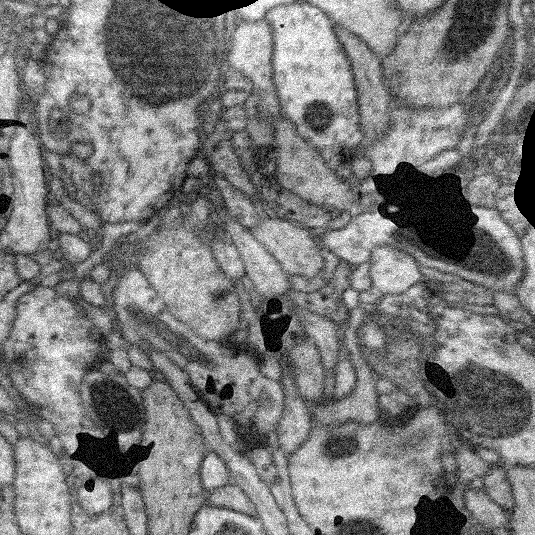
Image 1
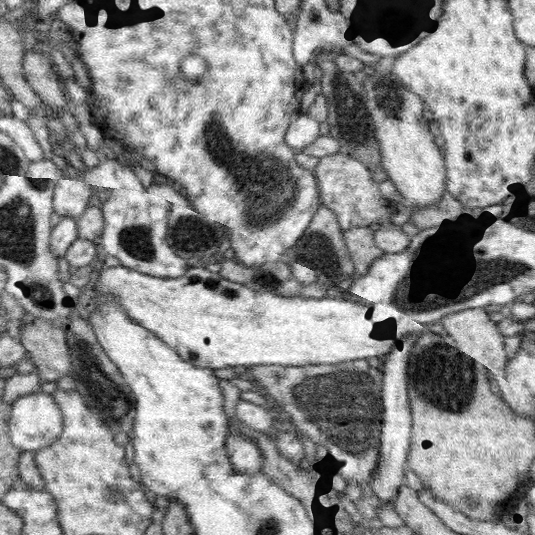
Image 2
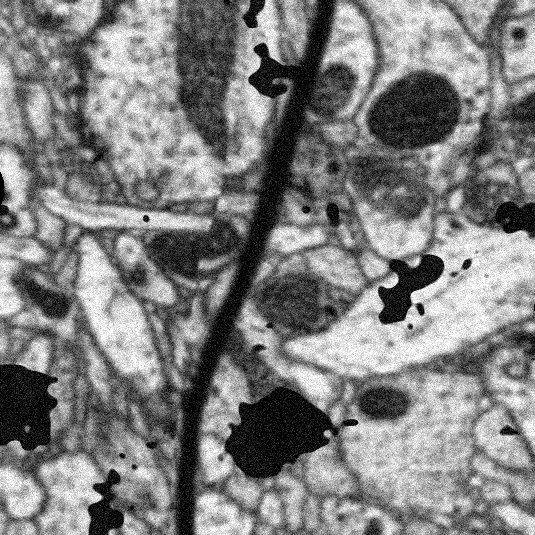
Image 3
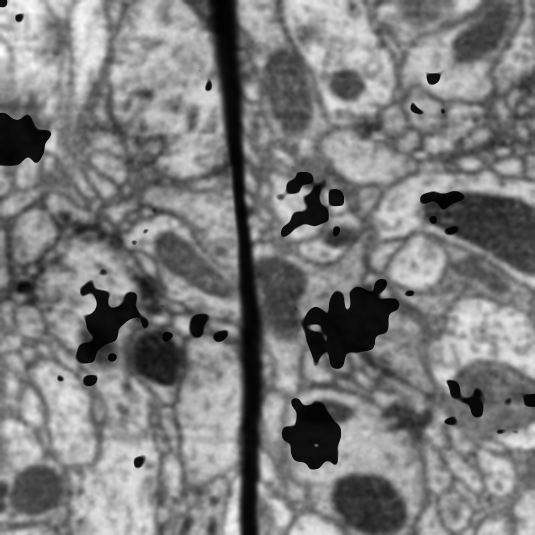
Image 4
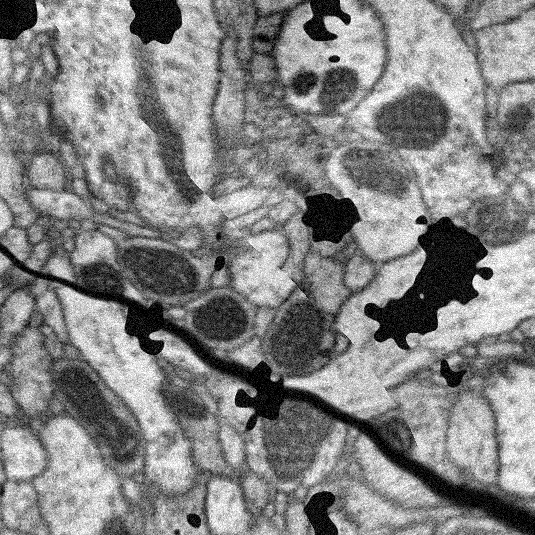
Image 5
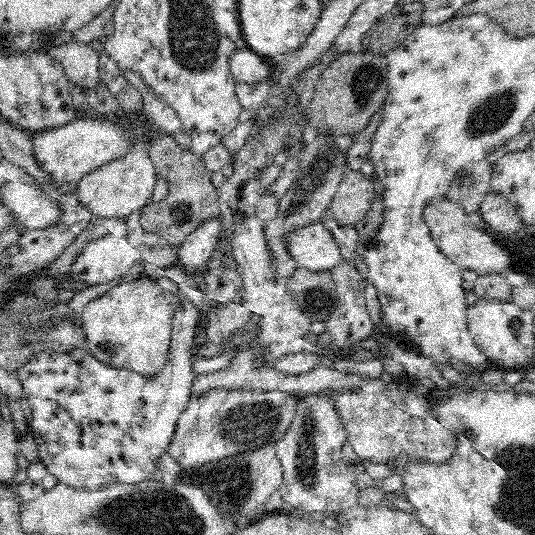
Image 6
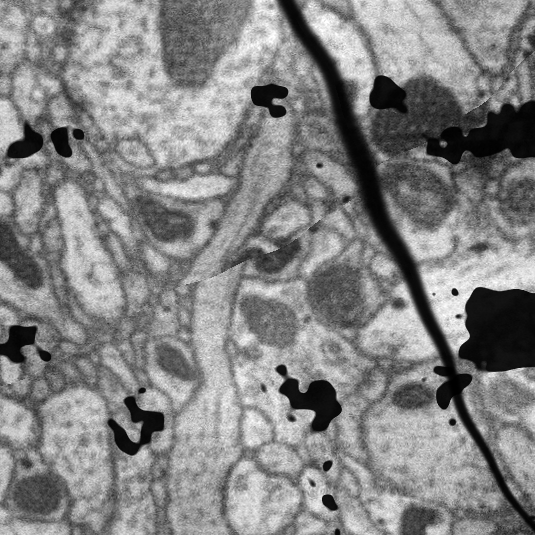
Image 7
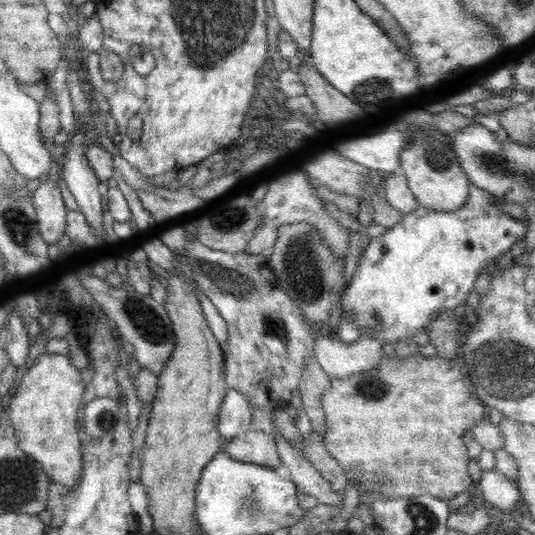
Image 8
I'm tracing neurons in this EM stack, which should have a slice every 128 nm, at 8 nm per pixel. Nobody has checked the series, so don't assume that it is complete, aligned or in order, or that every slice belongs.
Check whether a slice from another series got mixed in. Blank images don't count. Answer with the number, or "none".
6

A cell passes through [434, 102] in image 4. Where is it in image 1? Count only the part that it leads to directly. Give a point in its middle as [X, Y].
[368, 70]

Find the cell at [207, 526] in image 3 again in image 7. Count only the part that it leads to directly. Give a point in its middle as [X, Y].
[261, 505]

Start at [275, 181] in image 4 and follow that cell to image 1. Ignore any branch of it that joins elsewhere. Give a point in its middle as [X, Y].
[289, 242]

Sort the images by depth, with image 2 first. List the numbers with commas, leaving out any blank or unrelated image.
2, 5, 3, 7, 8, 1, 4

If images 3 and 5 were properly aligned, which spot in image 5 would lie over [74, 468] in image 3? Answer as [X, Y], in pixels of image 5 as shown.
[61, 423]

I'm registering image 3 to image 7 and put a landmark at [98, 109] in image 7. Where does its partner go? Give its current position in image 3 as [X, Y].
[111, 148]

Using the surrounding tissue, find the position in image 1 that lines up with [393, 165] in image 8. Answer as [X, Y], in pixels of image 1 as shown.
[355, 254]

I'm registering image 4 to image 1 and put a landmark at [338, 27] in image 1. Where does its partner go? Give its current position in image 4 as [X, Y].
[368, 3]

